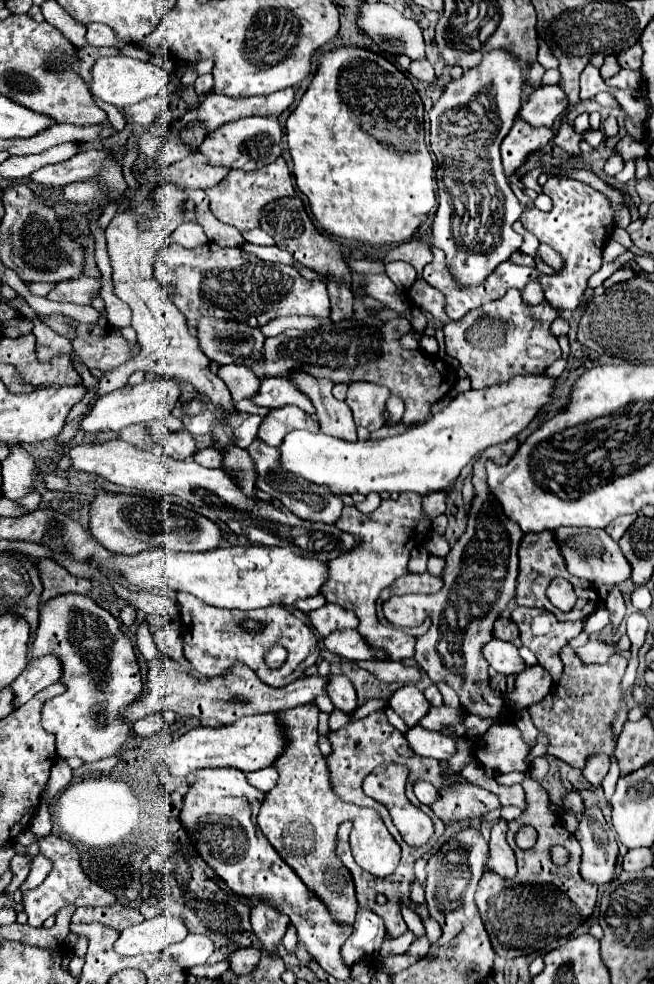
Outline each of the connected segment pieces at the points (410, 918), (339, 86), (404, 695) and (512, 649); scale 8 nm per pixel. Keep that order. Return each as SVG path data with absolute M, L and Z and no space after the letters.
M406 905L402 907L402 915L404 915L404 921L406 921L408 929L414 933L414 937L424 937L424 925L422 925L420 917L412 909L408 909Z
M344 45L344 47L336 47L336 49L320 53L316 75L314 75L312 83L308 85L306 93L302 95L298 107L292 111L292 115L286 121L286 139L288 139L290 155L294 161L296 185L308 197L310 209L312 209L318 225L324 231L338 235L338 237L346 237L346 239L364 241L364 243L370 243L376 247L404 243L418 231L418 227L422 223L422 215L430 213L434 203L436 203L434 173L438 167L430 151L426 149L426 143L424 143L424 119L422 119L422 115L424 115L424 105L422 105L418 91L414 89L410 79L392 61L388 61L384 55L374 53L370 49L364 49L364 47L356 47L356 45Z
M404 685L396 689L388 701L388 705L404 719L408 727L414 727L420 717L424 717L430 709L424 693L416 685Z
M494 637L492 641L488 641L488 645L482 647L482 655L488 661L488 665L498 673L512 675L524 669L524 661L518 655L516 645L512 645L510 641L502 641Z

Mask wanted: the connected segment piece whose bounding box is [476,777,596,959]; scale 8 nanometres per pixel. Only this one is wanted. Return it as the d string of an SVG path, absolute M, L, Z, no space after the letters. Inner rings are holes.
M526 777L522 781L522 787L526 789L528 809L522 813L520 819L508 823L508 843L516 853L518 873L514 879L502 881L498 873L486 871L476 891L476 905L480 909L484 927L490 935L492 949L502 959L516 959L522 955L538 953L546 945L554 945L556 941L570 937L594 915L596 909L596 887L582 881L578 873L582 857L578 839L566 831L562 819L556 813L550 813L548 791L538 781ZM524 825L532 825L538 831L538 841L530 849L520 849L514 845L516 843L514 833L518 833L520 827ZM552 845L564 845L570 851L572 857L566 867L552 865L550 861Z

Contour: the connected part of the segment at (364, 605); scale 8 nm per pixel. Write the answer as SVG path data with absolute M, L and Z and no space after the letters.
M404 493L398 499L382 501L380 507L368 515L360 513L356 507L344 507L342 517L336 521L336 527L344 529L346 533L354 533L354 537L358 537L360 543L354 549L350 549L350 553L344 553L342 557L326 563L328 579L320 591L320 595L326 597L326 601L342 605L356 613L360 621L358 633L372 649L384 651L388 655L386 661L402 661L414 657L416 637L382 627L374 615L374 601L384 587L390 587L398 577L408 573L406 563L412 547L416 547L418 543L418 533L422 543L428 531L432 529L430 521L420 513L420 501L420 495Z

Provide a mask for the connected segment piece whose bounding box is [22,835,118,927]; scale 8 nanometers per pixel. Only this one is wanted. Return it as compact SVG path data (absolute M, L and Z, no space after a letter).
M48 835L42 837L38 841L40 853L52 861L52 871L48 873L48 877L44 879L44 883L28 893L24 893L24 909L28 913L28 925L32 927L42 927L42 923L52 917L58 915L58 911L66 905L74 905L74 907L106 907L106 905L114 905L118 899L114 893L106 891L104 887L100 887L96 881L92 881L84 869L82 869L82 859L80 859L80 851L78 847L74 847L72 841L66 841L60 835Z

